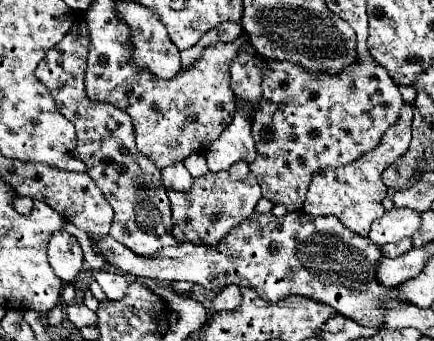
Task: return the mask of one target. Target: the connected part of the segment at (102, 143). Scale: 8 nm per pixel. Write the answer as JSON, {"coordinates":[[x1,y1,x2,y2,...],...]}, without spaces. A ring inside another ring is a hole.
{"coordinates":[[81,17,71,25,67,35,53,49,47,51,43,61,37,65,35,75,39,77,39,81,43,81,43,85,49,87,59,111,75,125,75,157,79,157,87,165,87,173,103,191,105,199,115,211,109,235,129,247,135,255,155,257,159,249,179,245,171,233,171,207,163,189,161,173,135,149,135,133,131,119,115,107,91,105,87,95,83,95,83,71,89,43,89,29,85,19]]}

